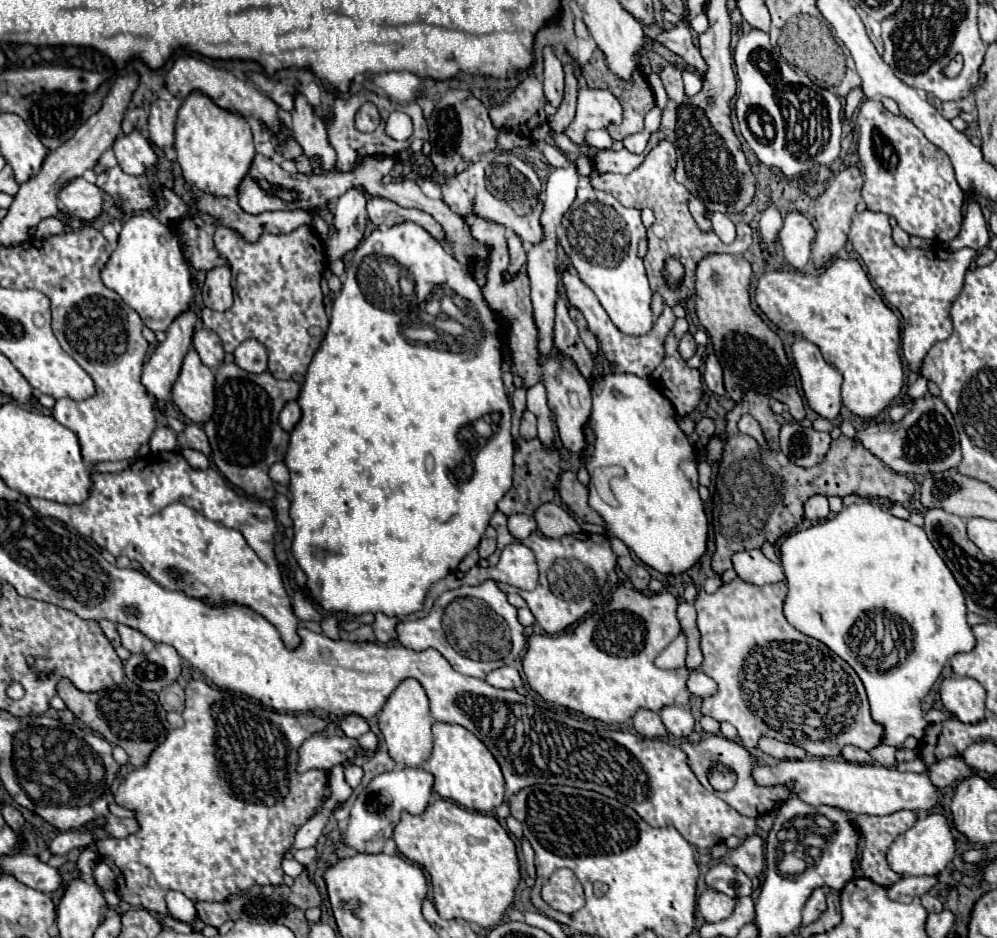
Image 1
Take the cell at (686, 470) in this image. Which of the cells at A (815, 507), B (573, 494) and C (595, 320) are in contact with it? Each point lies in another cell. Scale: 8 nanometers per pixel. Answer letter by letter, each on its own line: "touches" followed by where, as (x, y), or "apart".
A: apart
B: touches (598, 513)
C: touches (630, 373)

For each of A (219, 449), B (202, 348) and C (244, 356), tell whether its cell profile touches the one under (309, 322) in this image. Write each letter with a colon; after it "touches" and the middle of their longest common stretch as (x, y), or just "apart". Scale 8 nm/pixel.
A: touches (283, 379)
B: touches (216, 335)
C: touches (260, 343)

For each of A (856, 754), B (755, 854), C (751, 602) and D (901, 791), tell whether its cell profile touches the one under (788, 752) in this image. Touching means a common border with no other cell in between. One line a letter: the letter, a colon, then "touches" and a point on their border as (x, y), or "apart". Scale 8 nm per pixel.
A: apart
B: apart
C: touches (782, 741)
D: touches (792, 759)

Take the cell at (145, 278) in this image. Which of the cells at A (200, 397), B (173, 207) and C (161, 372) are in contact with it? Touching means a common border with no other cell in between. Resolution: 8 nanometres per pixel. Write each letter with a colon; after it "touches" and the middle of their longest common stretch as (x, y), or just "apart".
A: apart
B: touches (160, 221)
C: touches (177, 317)

